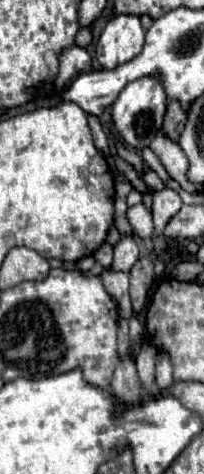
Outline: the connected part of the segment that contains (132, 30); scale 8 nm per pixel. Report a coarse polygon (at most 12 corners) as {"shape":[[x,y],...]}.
{"shape":[[115,16],[101,32],[95,56],[117,68],[141,52],[139,16]]}

